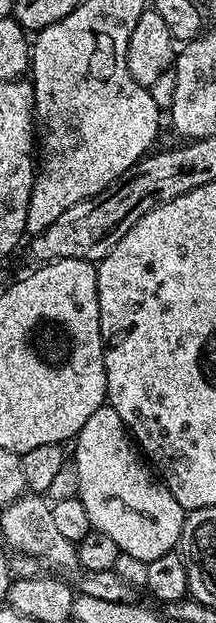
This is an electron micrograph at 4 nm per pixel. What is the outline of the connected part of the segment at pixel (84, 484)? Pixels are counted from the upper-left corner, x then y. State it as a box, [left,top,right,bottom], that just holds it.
[71,406,187,561]

